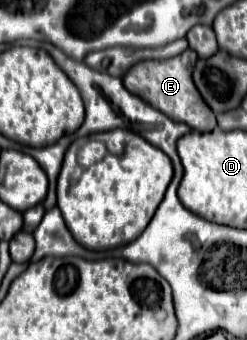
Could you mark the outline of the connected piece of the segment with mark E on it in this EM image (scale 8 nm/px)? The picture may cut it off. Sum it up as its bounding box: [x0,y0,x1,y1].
[122,49,216,133]

